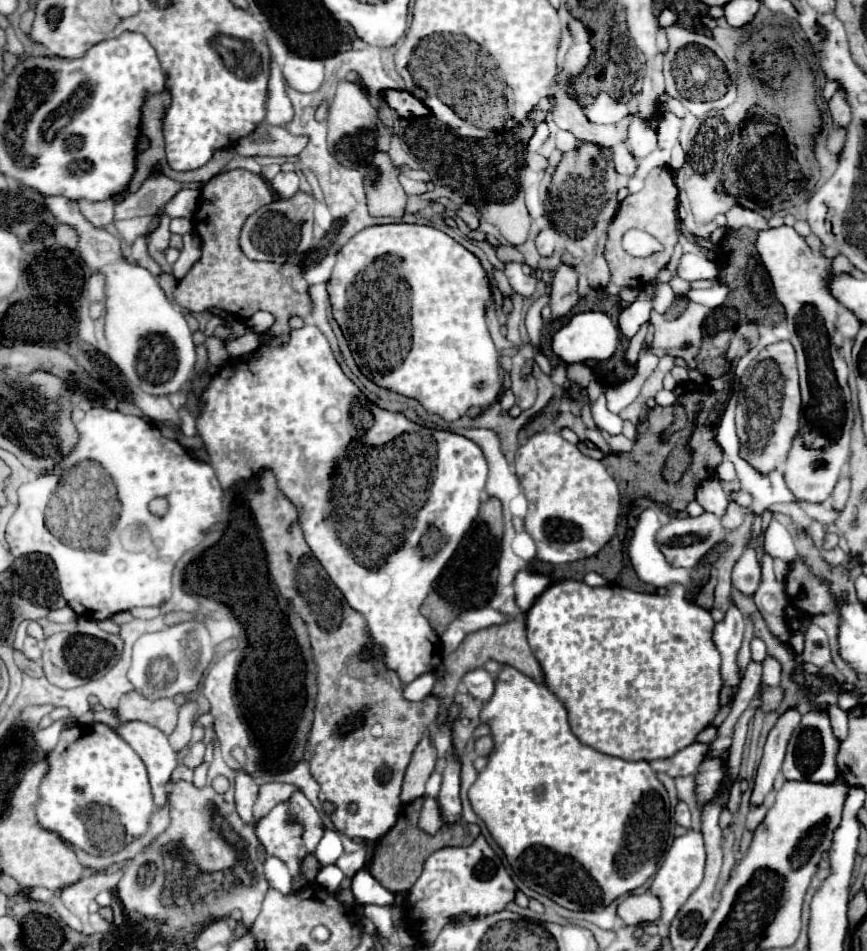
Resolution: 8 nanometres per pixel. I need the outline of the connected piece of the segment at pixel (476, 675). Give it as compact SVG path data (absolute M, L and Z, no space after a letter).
M476 669L476 671L470 671L468 675L464 675L462 683L466 685L466 689L470 691L472 697L476 697L480 701L488 701L494 695L496 675L488 673L486 669Z

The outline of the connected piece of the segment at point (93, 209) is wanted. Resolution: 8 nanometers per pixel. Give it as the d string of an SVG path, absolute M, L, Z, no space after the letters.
M112 199L106 201L78 201L80 213L96 227L112 221Z

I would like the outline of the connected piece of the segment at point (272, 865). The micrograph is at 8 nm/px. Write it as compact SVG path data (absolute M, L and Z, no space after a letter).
M268 857L266 863L264 863L264 875L266 875L270 887L280 891L282 895L292 895L294 893L290 869L284 863L280 863L280 859Z

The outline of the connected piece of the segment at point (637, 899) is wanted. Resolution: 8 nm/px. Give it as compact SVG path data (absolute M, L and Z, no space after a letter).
M652 893L626 895L626 899L618 905L618 917L626 925L652 923L660 917L660 901Z

